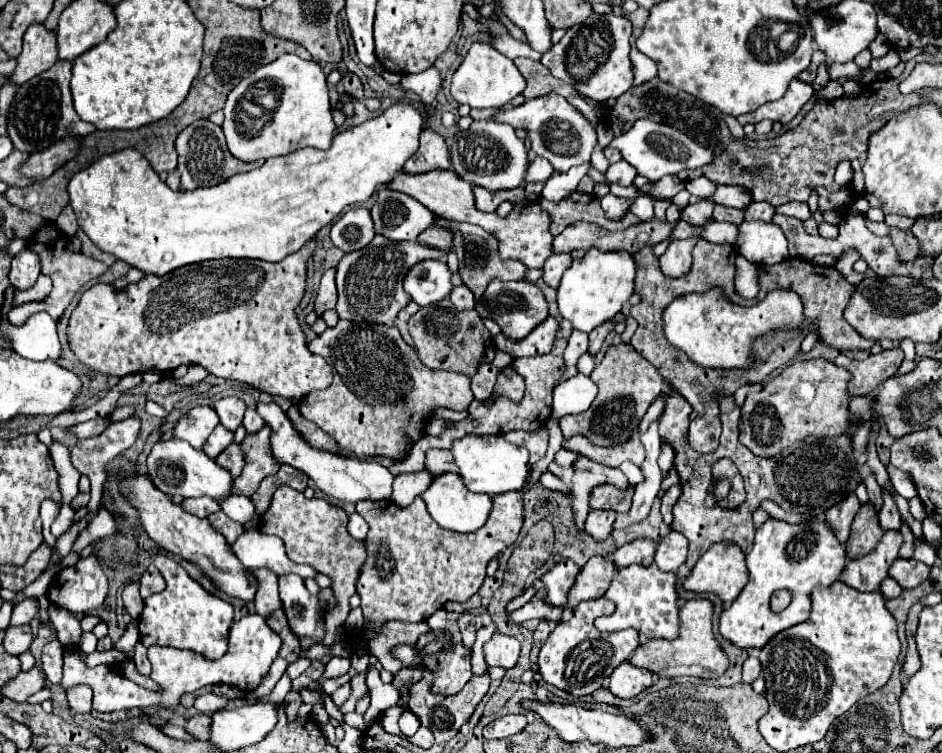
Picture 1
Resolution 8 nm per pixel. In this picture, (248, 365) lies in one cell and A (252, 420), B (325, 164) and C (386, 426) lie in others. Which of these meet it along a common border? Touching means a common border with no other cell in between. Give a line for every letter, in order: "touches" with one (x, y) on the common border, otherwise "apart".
A: apart
B: touches (229, 257)
C: touches (328, 364)

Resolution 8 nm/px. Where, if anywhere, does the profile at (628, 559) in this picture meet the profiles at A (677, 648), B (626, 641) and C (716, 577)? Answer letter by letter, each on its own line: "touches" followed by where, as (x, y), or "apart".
A: apart
B: apart
C: apart

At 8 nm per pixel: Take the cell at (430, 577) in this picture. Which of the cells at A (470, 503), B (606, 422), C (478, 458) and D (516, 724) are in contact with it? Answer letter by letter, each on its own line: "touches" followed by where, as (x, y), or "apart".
A: touches (455, 530)
B: touches (560, 430)
C: touches (518, 489)
D: apart

